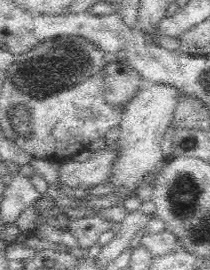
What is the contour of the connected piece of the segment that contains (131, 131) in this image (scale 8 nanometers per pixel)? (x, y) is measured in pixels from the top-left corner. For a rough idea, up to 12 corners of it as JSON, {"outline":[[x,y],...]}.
{"outline":[[144,80],[122,109],[116,192],[162,164],[181,96]]}

